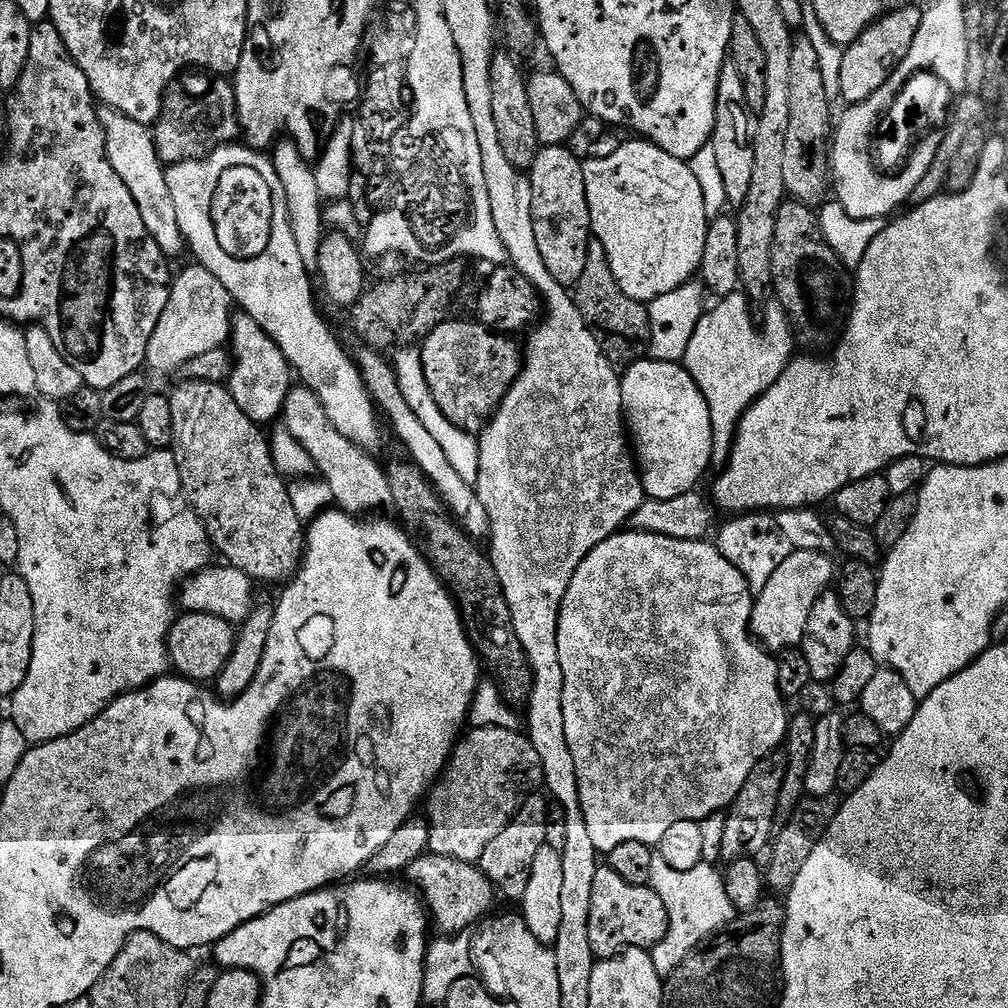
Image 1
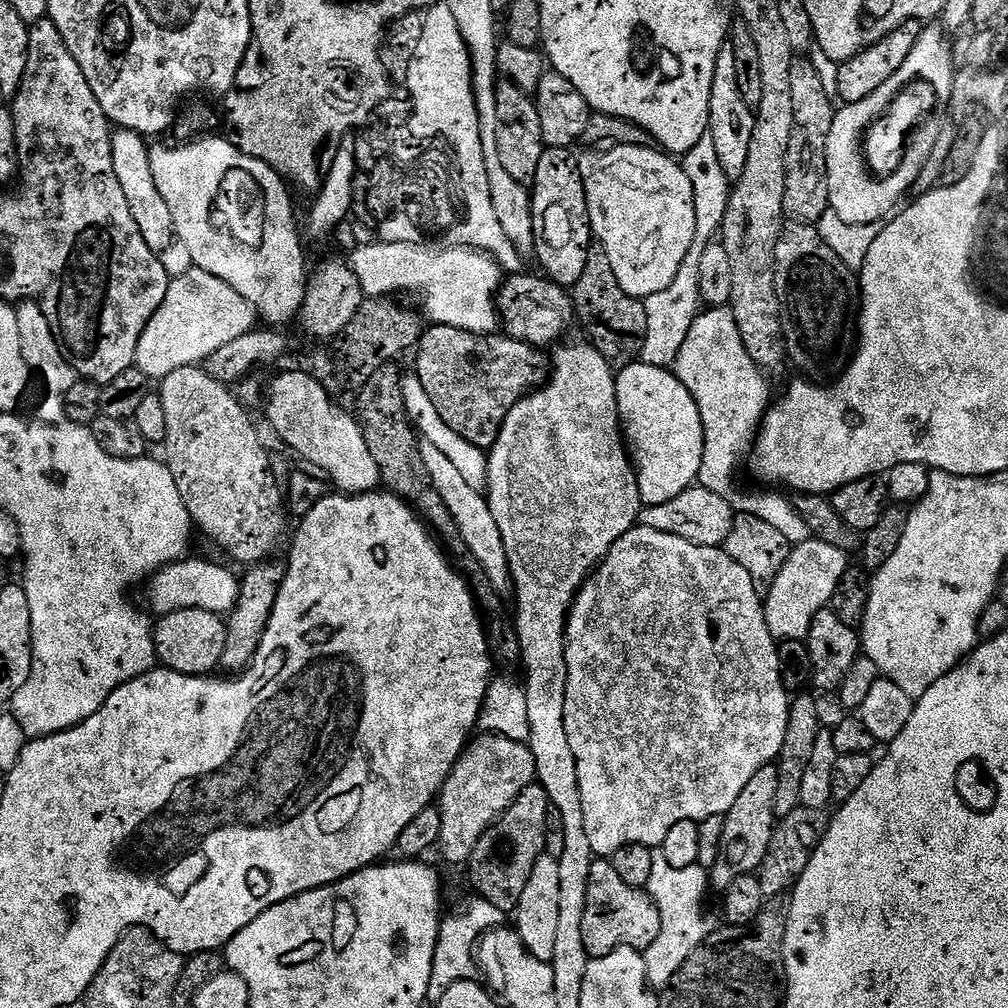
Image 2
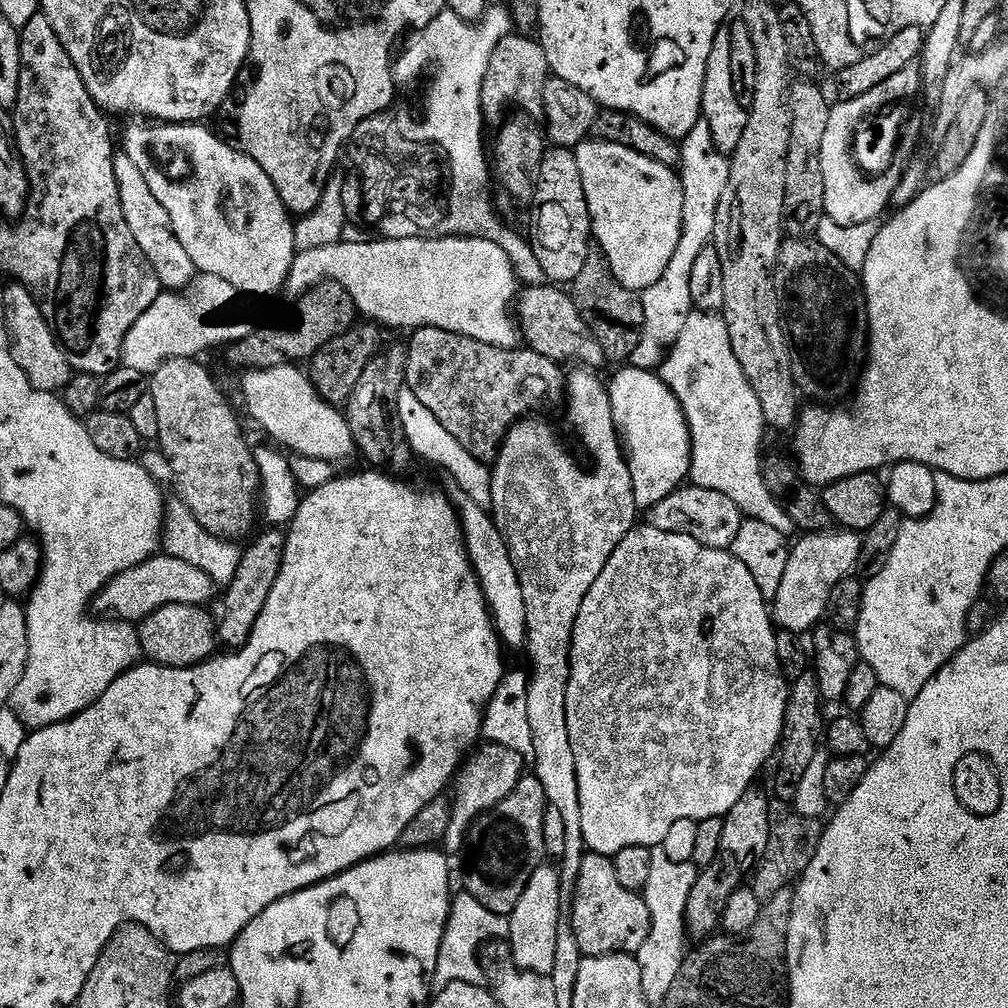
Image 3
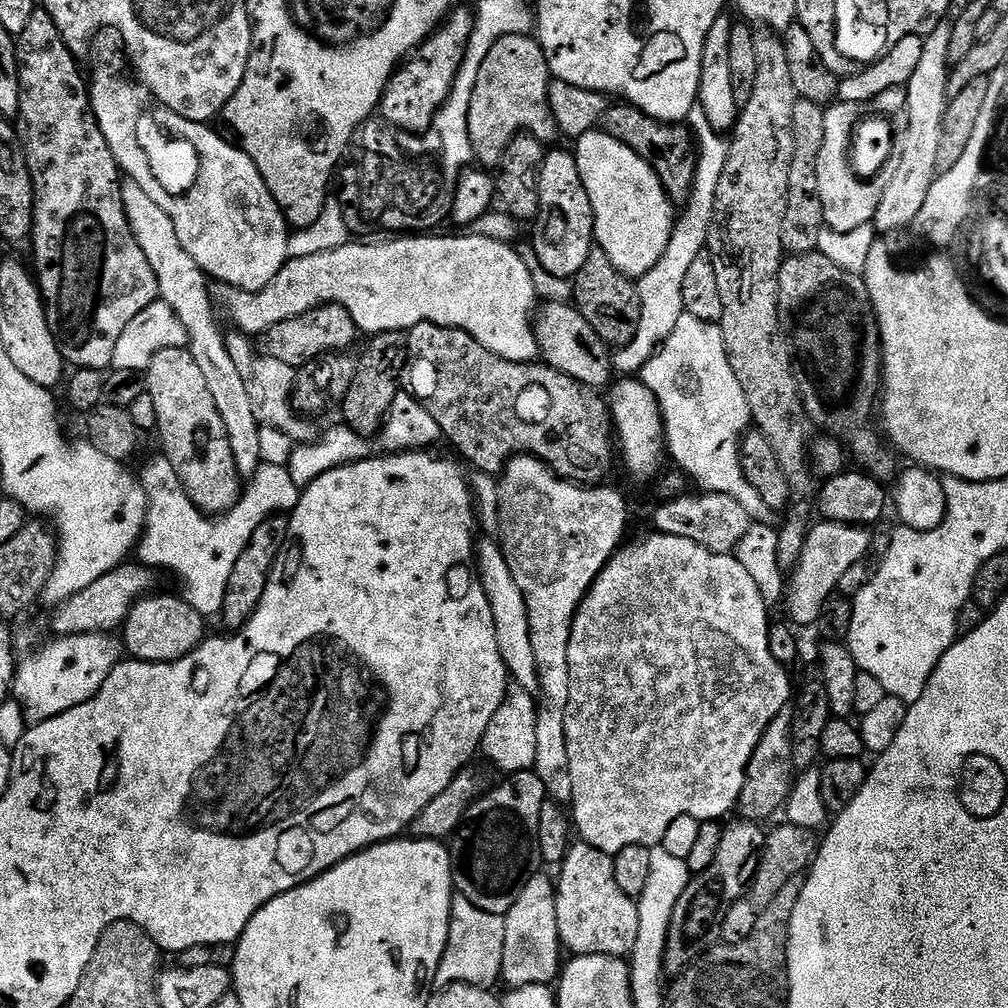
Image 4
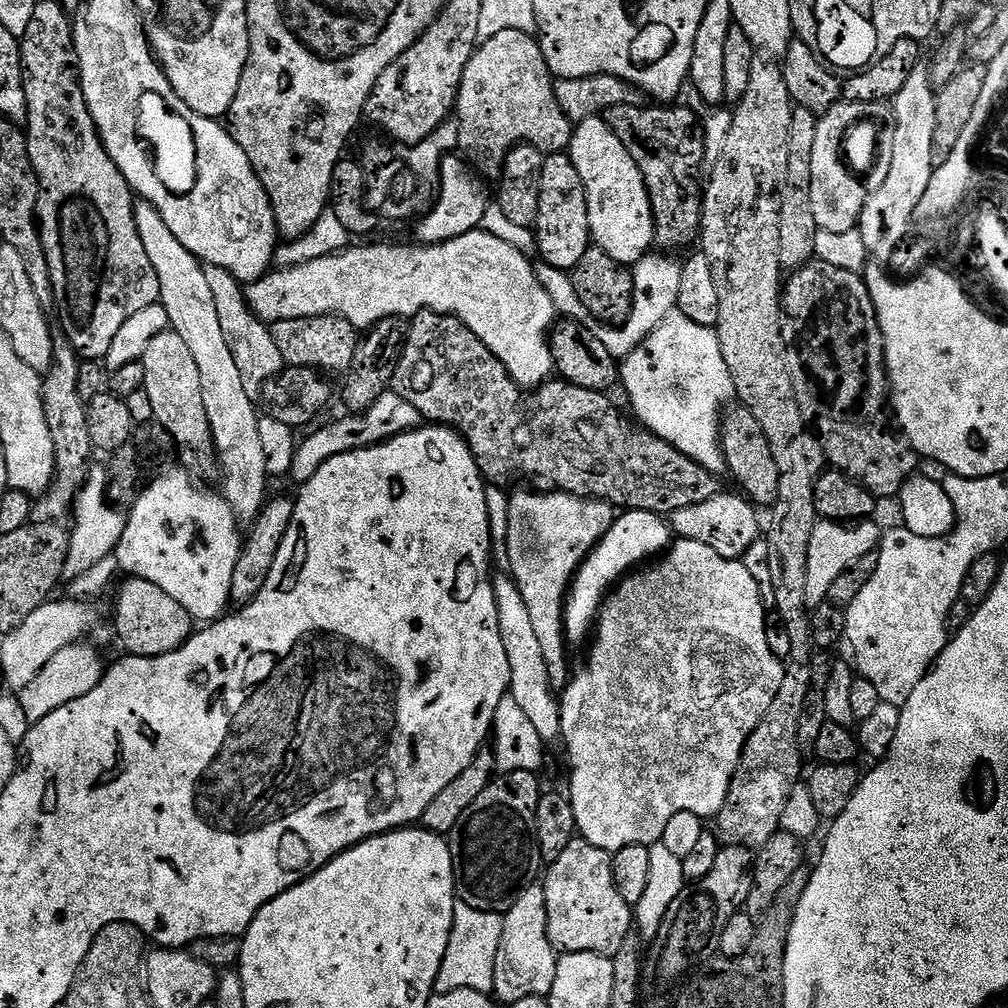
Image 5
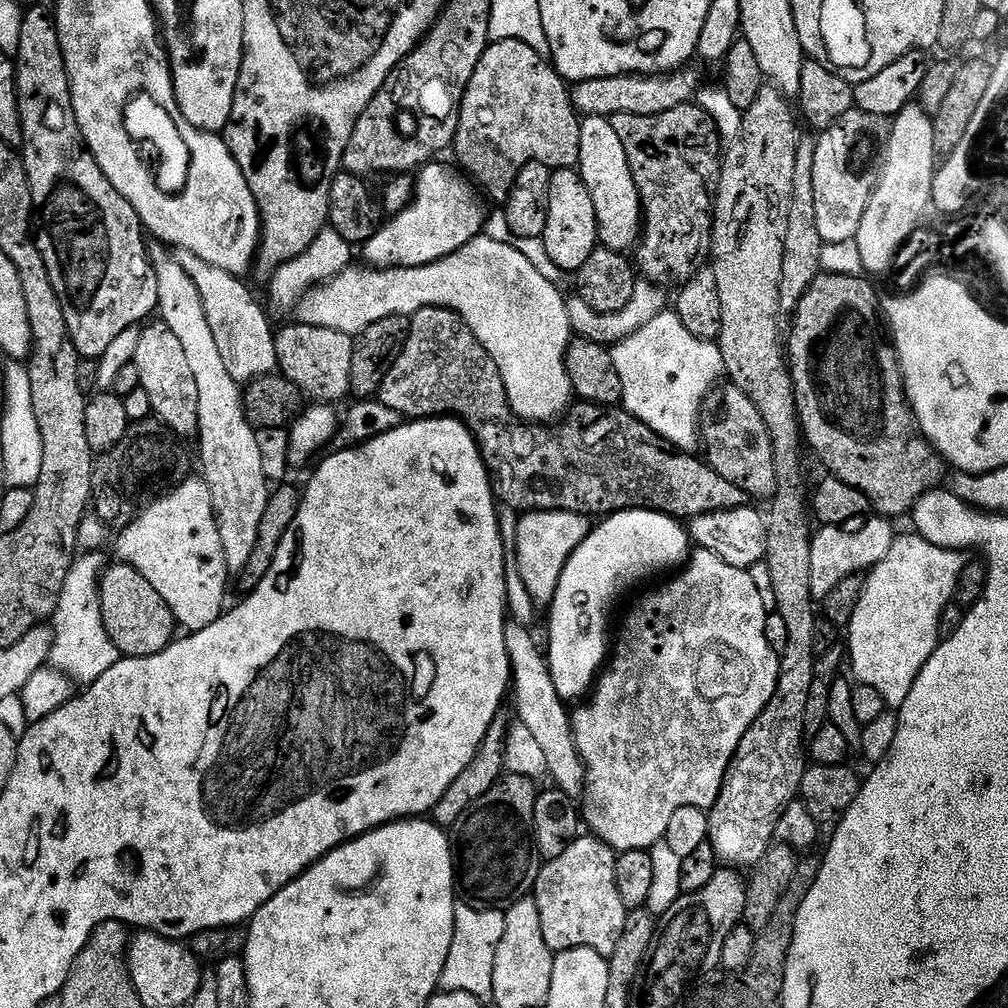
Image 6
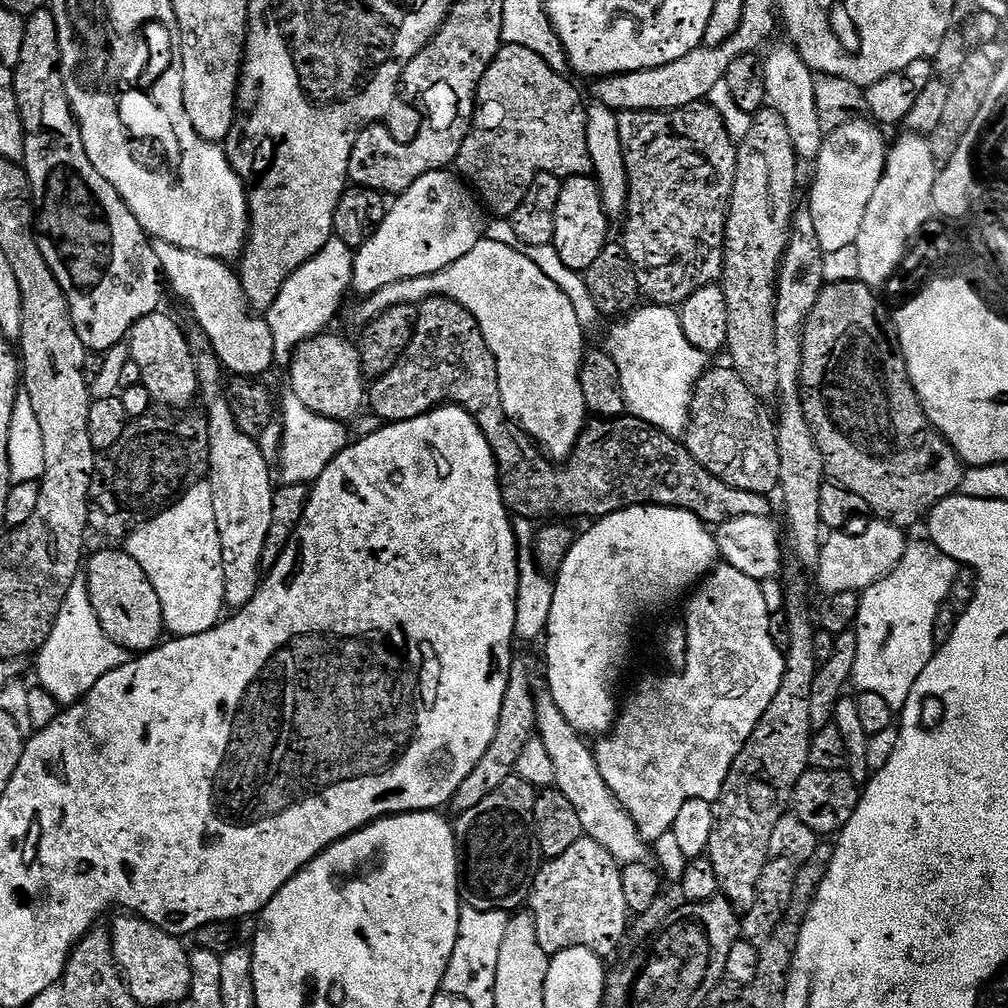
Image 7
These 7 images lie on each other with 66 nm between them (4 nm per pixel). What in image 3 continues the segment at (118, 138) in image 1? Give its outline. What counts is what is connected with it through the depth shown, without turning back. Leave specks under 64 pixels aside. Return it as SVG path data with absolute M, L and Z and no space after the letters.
M117 155L115 161L118 190L122 198L122 214L126 214L126 226L130 226L130 234L134 234L142 254L146 254L150 266L158 274L161 289L187 289L198 273L190 254L186 254L182 242L178 242L174 234L166 206L162 206L162 202L158 202L158 198L150 194L150 186L146 186L142 170L138 170L138 166L134 166L128 156Z

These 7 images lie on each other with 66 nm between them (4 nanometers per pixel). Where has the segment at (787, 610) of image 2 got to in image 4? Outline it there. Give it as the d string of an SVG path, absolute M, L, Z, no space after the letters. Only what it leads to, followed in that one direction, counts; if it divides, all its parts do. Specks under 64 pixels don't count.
M831 522L819 523L813 523L809 527L806 546L786 588L786 605L788 604L788 612L792 615L791 623L796 626L815 625L822 614L822 606L837 591L839 580L854 562L858 562L866 554L872 542L871 535L863 527Z

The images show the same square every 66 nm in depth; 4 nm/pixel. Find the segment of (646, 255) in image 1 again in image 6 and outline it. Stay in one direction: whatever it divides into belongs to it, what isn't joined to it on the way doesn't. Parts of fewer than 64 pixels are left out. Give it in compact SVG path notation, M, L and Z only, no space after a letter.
M586 116L581 119L578 171L586 182L586 190L590 190L590 198L594 198L599 243L615 252L627 253L642 235L640 191L626 162L622 138L614 134L614 126L609 117Z

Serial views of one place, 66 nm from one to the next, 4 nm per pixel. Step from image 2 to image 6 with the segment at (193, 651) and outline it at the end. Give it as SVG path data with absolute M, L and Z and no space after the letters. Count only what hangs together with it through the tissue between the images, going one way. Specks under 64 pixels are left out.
M112 562L104 576L102 572L99 577L98 591L106 634L110 634L121 657L153 656L172 643L178 632L174 614L170 606L166 606L162 594L158 594L158 590L154 590L154 586L150 586L134 566Z

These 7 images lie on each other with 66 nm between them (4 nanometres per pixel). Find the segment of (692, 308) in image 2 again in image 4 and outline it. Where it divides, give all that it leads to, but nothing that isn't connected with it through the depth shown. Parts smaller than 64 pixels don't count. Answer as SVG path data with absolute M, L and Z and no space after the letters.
M697 106L688 115L687 123L694 133L696 142L696 173L692 183L692 192L688 195L682 211L679 213L676 226L672 230L670 246L666 246L666 254L642 277L642 318L638 326L638 334L624 348L615 349L614 368L620 374L639 374L650 362L657 348L678 326L678 318L686 315L682 302L682 285L686 283L686 273L690 270L690 262L698 258L698 254L705 251L708 243L708 227L714 218L714 206L718 194L718 182L722 182L722 170L726 166L729 141L721 133L710 126L706 114Z

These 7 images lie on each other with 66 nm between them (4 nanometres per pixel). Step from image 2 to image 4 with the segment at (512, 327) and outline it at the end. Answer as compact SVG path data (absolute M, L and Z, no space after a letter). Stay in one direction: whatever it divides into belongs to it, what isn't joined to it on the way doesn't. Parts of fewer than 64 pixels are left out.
M552 301L541 303L534 316L534 331L543 363L588 388L604 390L613 383L613 353L608 345L602 342L602 338L594 334L586 318L582 318L582 314L576 309L575 303L563 304Z

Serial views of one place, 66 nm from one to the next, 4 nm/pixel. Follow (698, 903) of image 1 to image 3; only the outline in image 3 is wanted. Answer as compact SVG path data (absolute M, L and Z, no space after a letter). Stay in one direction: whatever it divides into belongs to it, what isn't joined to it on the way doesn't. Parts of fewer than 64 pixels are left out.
M663 847L652 849L650 862L650 882L646 882L643 898L650 910L650 934L646 942L634 954L642 970L642 990L646 994L649 1005L663 1005L670 994L670 986L674 986L674 978L678 978L678 970L686 955L686 902L690 902L690 892L694 890L694 882L698 875L695 864L679 864L666 858Z

